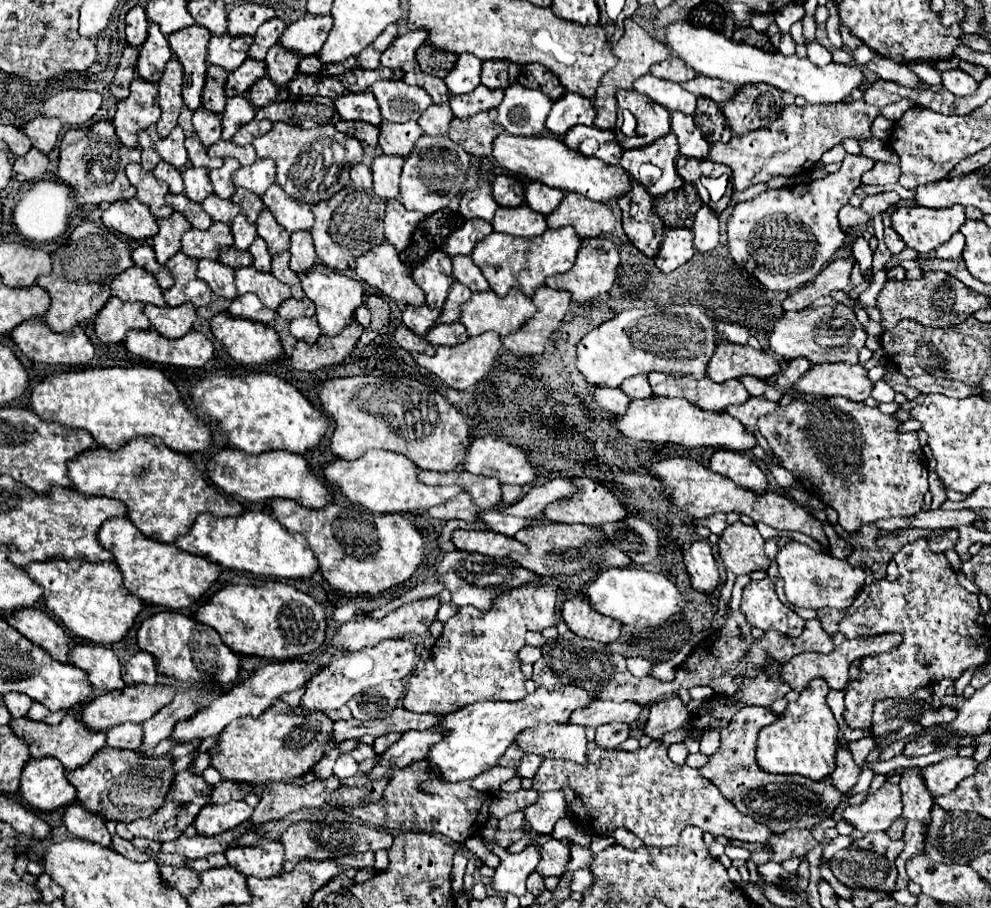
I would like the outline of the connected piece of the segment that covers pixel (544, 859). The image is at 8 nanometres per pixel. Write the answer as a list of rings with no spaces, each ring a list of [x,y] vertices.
[[[549,840],[541,848],[541,860],[535,868],[543,878],[547,876],[563,876],[563,868],[569,860],[569,846],[561,844],[559,840]]]

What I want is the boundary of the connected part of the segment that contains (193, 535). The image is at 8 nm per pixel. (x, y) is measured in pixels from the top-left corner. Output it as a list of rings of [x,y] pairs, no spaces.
[[[243,512],[241,516],[213,518],[211,514],[199,514],[193,530],[187,536],[175,540],[175,544],[191,554],[203,556],[229,570],[251,572],[269,578],[309,578],[317,572],[319,562],[303,536],[291,536],[273,516],[265,512]]]

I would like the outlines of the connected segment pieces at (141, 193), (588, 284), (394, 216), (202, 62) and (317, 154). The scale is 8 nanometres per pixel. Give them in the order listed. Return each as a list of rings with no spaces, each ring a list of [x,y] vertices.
[[[129,164],[125,168],[125,174],[127,174],[131,186],[137,188],[135,198],[141,204],[149,206],[149,210],[155,218],[169,218],[173,214],[171,208],[167,208],[167,204],[165,204],[165,194],[169,192],[169,188],[161,180],[155,180],[153,172],[143,172],[143,168],[139,164]]]
[[[583,238],[575,266],[565,274],[555,274],[555,276],[547,278],[547,286],[555,288],[555,290],[571,292],[575,302],[587,302],[595,296],[609,292],[609,288],[613,286],[613,282],[617,278],[619,262],[621,262],[619,250],[609,238]]]
[[[389,200],[387,202],[387,212],[385,212],[385,240],[395,246],[397,254],[401,254],[409,242],[411,236],[417,228],[417,224],[425,220],[423,214],[419,212],[409,212],[407,208],[403,208],[403,204],[399,200]]]
[[[189,26],[185,30],[173,32],[167,40],[177,56],[177,60],[183,66],[185,80],[183,80],[183,102],[189,110],[197,110],[201,106],[201,92],[203,92],[203,80],[207,70],[207,40],[211,38],[209,32],[203,32],[203,28]]]
[[[275,122],[273,128],[261,136],[259,140],[253,140],[253,148],[257,152],[259,158],[271,158],[277,166],[277,184],[295,200],[307,202],[307,204],[317,204],[321,200],[329,200],[335,192],[343,190],[349,184],[349,170],[351,166],[361,162],[363,156],[363,146],[359,144],[359,140],[355,140],[353,136],[347,136],[343,132],[339,132],[335,126],[315,126],[315,128],[299,128],[293,124],[285,124],[285,122]]]

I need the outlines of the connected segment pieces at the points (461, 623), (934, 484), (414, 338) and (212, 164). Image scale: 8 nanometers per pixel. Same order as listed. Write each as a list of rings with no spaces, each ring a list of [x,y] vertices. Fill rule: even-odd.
[[[527,584],[523,588],[511,590],[503,596],[495,598],[495,604],[487,612],[479,612],[475,608],[459,608],[459,612],[445,622],[443,634],[437,638],[435,646],[431,648],[431,662],[419,658],[411,678],[407,680],[403,706],[411,712],[429,712],[429,714],[449,714],[457,712],[463,706],[471,702],[481,700],[523,700],[527,696],[525,682],[527,676],[521,672],[521,660],[519,650],[525,646],[525,634],[529,630],[541,632],[549,626],[555,626],[555,604],[557,600],[551,600],[551,586],[549,584]]]
[[[935,471],[929,472],[928,483],[929,490],[933,494],[930,509],[931,510],[939,509],[941,504],[947,499],[946,488],[944,487],[941,479],[939,478]]]
[[[399,326],[395,330],[395,340],[399,342],[401,348],[405,348],[407,352],[421,352],[421,354],[435,354],[435,348],[431,344],[427,344],[427,340],[423,336],[417,336],[415,332],[411,332],[407,326]]]
[[[191,136],[191,138],[185,140],[185,148],[187,148],[187,154],[189,154],[191,166],[195,166],[195,168],[213,170],[213,168],[221,168],[221,164],[223,164],[223,160],[209,158],[207,150],[203,148],[203,144],[199,144],[199,140],[195,140],[195,136]]]

